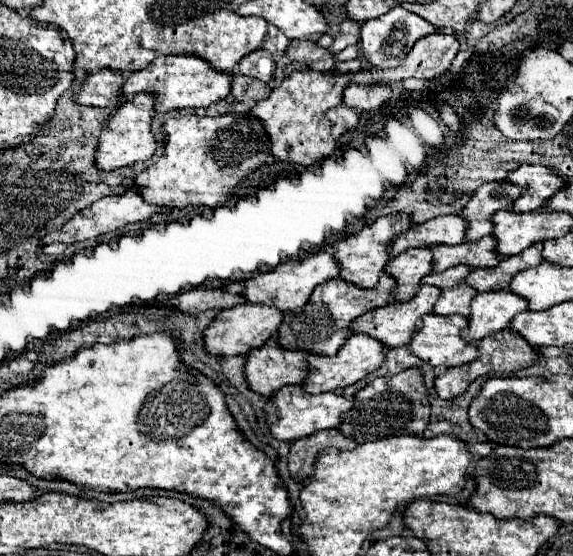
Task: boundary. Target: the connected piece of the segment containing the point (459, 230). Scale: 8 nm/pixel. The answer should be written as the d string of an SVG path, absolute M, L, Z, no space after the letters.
M439 215L425 223L413 225L389 243L389 255L399 255L413 247L429 247L435 243L457 245L465 237L467 223L459 215Z

